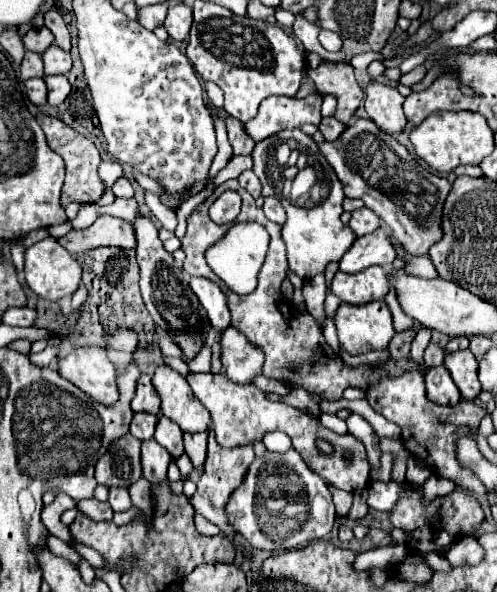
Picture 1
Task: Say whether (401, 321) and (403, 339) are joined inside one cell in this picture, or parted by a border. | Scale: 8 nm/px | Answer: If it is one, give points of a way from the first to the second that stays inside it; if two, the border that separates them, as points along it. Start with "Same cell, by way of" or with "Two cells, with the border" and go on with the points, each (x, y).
Two cells, with the border (395, 332), (400, 332), (411, 328), (411, 326), (416, 326)

